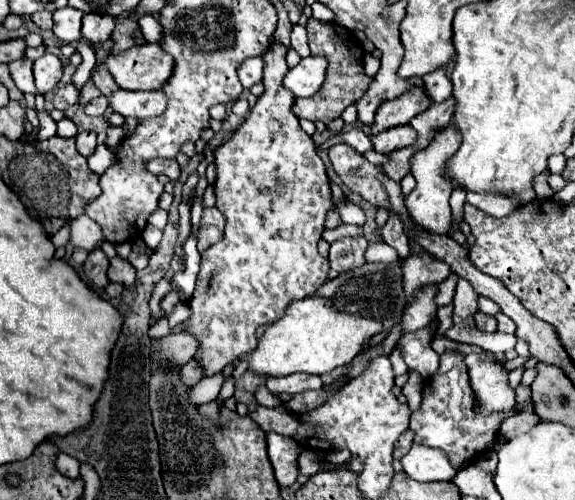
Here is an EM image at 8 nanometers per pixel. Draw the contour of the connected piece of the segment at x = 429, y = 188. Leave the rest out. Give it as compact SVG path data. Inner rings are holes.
M448 126L444 128L444 132L440 132L442 136L436 138L436 142L432 142L432 148L424 148L424 152L416 152L416 160L412 160L412 176L416 178L416 188L408 194L408 212L412 212L412 220L416 220L416 224L424 224L424 228L432 228L434 232L448 232L450 228L450 194L452 188L448 188L448 184L444 184L444 180L440 180L440 164L444 164L444 160L448 160L448 156L456 150L456 144L460 144L460 136L456 136L456 128Z

